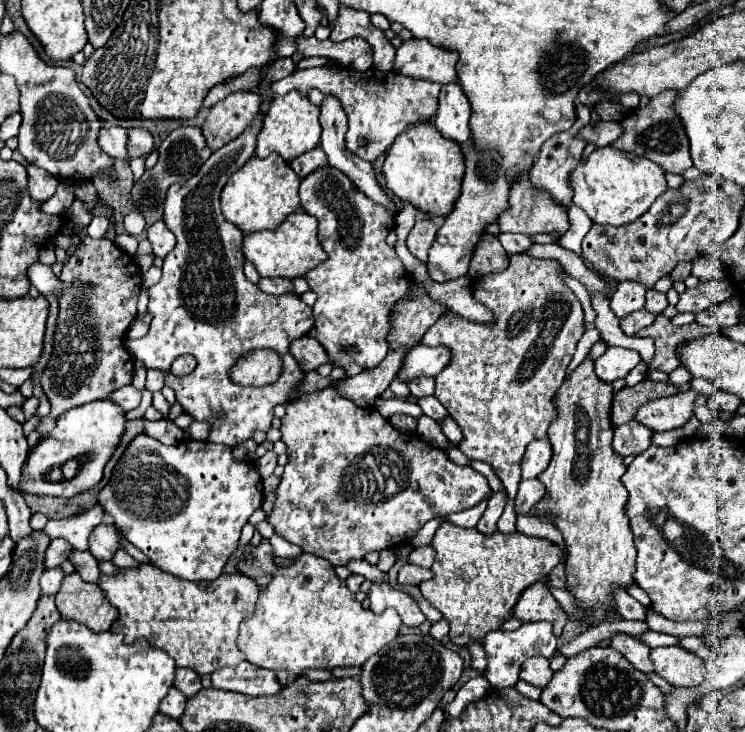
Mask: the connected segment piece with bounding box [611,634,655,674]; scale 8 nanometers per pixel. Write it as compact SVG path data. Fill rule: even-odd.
M615 634L611 638L611 648L617 650L619 654L623 654L637 670L645 672L645 674L653 674L653 662L649 660L649 648L645 644L641 644L639 640L635 640L629 634Z

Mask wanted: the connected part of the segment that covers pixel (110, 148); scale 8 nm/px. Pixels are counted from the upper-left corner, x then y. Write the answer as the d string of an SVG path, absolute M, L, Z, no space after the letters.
M103 120L103 130L99 130L99 144L111 156L123 162L129 162L127 154L127 130L113 126L111 122Z

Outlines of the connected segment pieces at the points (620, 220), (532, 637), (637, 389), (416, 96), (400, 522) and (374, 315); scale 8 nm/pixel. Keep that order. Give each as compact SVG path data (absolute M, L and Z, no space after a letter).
M613 146L595 148L587 160L581 160L579 166L569 176L569 186L573 190L573 204L587 212L595 224L625 226L637 220L647 208L667 190L665 172L655 162L635 156L631 152L617 150Z
M529 622L529 624L523 624L515 632L503 632L503 630L499 630L499 632L487 634L487 638L483 642L483 648L485 648L487 660L489 660L489 666L485 670L485 676L489 678L489 684L493 688L509 688L509 686L517 684L521 664L527 658L531 658L531 656L551 658L555 654L557 638L555 638L553 626L549 622Z
M645 378L643 382L635 384L635 386L625 386L623 390L615 392L613 402L611 402L611 424L613 426L621 426L629 420L633 420L635 410L643 404L647 404L649 400L655 398L663 398L663 396L673 396L679 394L683 390L687 390L689 386L673 386L673 384L661 384L661 382L653 382L649 378Z
M323 66L323 68L307 68L307 70L297 70L295 74L273 82L273 94L289 94L291 90L297 90L299 94L308 97L308 91L315 88L323 92L325 96L335 96L347 118L349 118L349 130L347 130L347 150L353 154L361 154L365 160L373 162L377 156L381 156L385 150L391 148L395 138L403 134L411 124L421 124L429 122L435 112L437 112L437 96L441 86L429 80L417 80L409 78L403 74L383 74L381 70L369 68L367 72L351 70L345 66Z
M329 386L325 390L319 390L315 394L303 394L297 400L289 402L287 404L287 412L281 418L281 422L283 422L281 424L281 432L283 432L281 440L287 444L289 462L285 464L285 472L283 472L281 484L277 488L275 506L273 506L273 512L269 514L267 520L275 528L275 534L279 534L287 542L299 546L303 552L327 558L333 566L347 566L351 560L359 560L359 558L363 558L371 550L385 550L385 548L403 546L405 542L411 542L411 538L421 530L421 526L425 522L429 522L433 518L439 518L439 516L447 516L447 514L453 514L453 512L461 512L461 510L473 508L475 504L479 504L491 492L487 480L479 472L475 472L471 466L457 466L457 464L453 464L441 448L435 448L431 444L427 444L417 434L407 434L407 432L395 430L389 424L389 420L385 420L375 408L359 408L349 398L341 396L339 390L335 390L333 386Z
M331 166L303 178L299 198L307 214L321 218L319 240L329 254L323 264L305 276L309 288L319 296L313 306L317 340L327 350L329 360L339 366L355 362L365 368L375 368L389 352L385 336L391 306L409 286L403 262L385 240L395 228L395 216L385 206L367 198L351 180Z

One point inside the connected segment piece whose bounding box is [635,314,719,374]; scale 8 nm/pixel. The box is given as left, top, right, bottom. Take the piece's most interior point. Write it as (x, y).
(668, 338)

